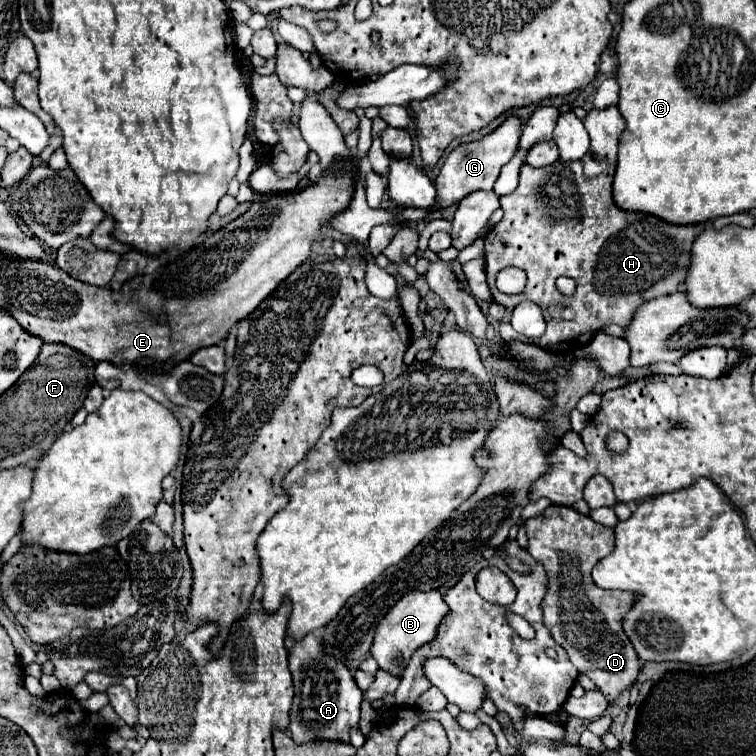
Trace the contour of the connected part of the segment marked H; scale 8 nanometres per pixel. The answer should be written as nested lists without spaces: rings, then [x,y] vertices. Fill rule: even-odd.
[[[608,107],[608,109],[600,109],[600,111],[598,111],[598,109],[592,109],[592,111],[586,115],[586,119],[584,119],[584,127],[586,127],[586,131],[588,131],[588,135],[590,135],[590,141],[592,141],[590,153],[584,155],[582,159],[576,159],[576,161],[556,161],[556,163],[552,163],[552,165],[548,165],[548,167],[540,167],[540,169],[522,165],[522,169],[520,169],[520,183],[518,183],[516,191],[510,193],[510,195],[500,197],[500,205],[502,205],[502,209],[504,209],[504,219],[502,219],[498,225],[494,225],[492,229],[488,229],[488,233],[486,233],[486,237],[484,237],[484,245],[486,245],[486,253],[484,253],[484,259],[486,259],[486,283],[488,283],[488,287],[490,287],[492,299],[508,309],[506,315],[500,319],[500,335],[502,335],[502,339],[504,339],[504,341],[520,339],[520,341],[524,341],[524,343],[538,345],[538,347],[542,347],[542,349],[546,349],[546,351],[550,351],[550,353],[556,353],[556,355],[572,353],[572,351],[584,347],[584,345],[592,339],[592,335],[594,335],[596,331],[600,331],[602,325],[616,323],[616,325],[620,325],[620,327],[626,327],[626,325],[632,321],[634,311],[636,311],[642,303],[646,303],[646,301],[650,301],[650,299],[654,299],[654,297],[662,297],[662,295],[670,295],[672,291],[678,291],[680,285],[684,283],[684,277],[686,277],[686,271],[688,271],[688,265],[690,265],[692,243],[694,243],[696,235],[704,229],[704,225],[686,225],[686,227],[678,227],[678,225],[668,225],[668,223],[664,223],[662,219],[652,217],[652,215],[620,211],[620,209],[614,205],[614,199],[612,199],[612,179],[614,179],[614,171],[616,171],[618,137],[620,137],[620,133],[624,131],[626,121],[624,121],[624,117],[620,115],[618,107]],[[510,265],[522,269],[522,271],[528,275],[526,289],[524,289],[522,293],[518,293],[518,295],[504,295],[504,293],[498,293],[496,283],[494,283],[498,271],[504,269],[504,267],[510,267]],[[562,275],[564,275],[564,277],[572,277],[572,279],[576,281],[576,291],[574,291],[574,295],[570,295],[570,297],[562,295],[562,293],[556,289],[556,279],[562,277]],[[522,301],[534,301],[534,303],[542,309],[542,315],[544,315],[544,321],[546,321],[546,333],[544,333],[542,337],[538,337],[538,339],[528,339],[528,337],[524,337],[524,335],[512,331],[512,327],[510,327],[510,313],[512,313],[512,309],[514,309],[518,303],[522,303]]]

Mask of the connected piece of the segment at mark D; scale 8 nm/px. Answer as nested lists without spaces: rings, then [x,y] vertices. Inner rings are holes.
[[[552,505],[552,511],[544,511],[538,517],[526,521],[528,553],[538,559],[548,571],[548,593],[544,597],[544,623],[552,631],[556,643],[560,643],[572,665],[588,675],[608,701],[628,689],[638,673],[640,659],[622,631],[622,617],[630,611],[634,595],[628,591],[604,591],[592,577],[592,567],[614,549],[614,529],[592,521],[588,515],[580,515],[572,507]]]

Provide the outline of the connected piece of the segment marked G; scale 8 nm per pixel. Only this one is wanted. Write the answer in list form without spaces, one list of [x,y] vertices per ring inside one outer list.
[[[510,117],[494,133],[486,135],[484,139],[456,147],[446,157],[446,161],[444,161],[444,165],[442,165],[442,169],[440,169],[435,180],[436,203],[432,205],[432,209],[428,209],[428,211],[424,211],[424,209],[400,209],[404,219],[420,221],[420,219],[426,219],[430,211],[444,209],[444,207],[450,207],[454,203],[460,203],[472,191],[478,191],[478,189],[492,191],[492,185],[498,179],[502,165],[506,165],[512,159],[512,155],[516,153],[516,149],[518,149],[520,133],[522,133],[522,121],[518,117]]]

